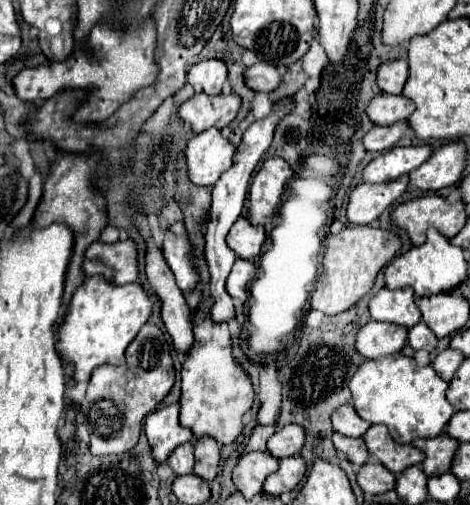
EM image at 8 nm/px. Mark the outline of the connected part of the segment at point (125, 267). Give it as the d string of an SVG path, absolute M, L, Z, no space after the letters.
M133 240L105 244L95 242L85 252L83 270L87 276L101 274L117 284L137 282L139 266L137 266L137 244Z

